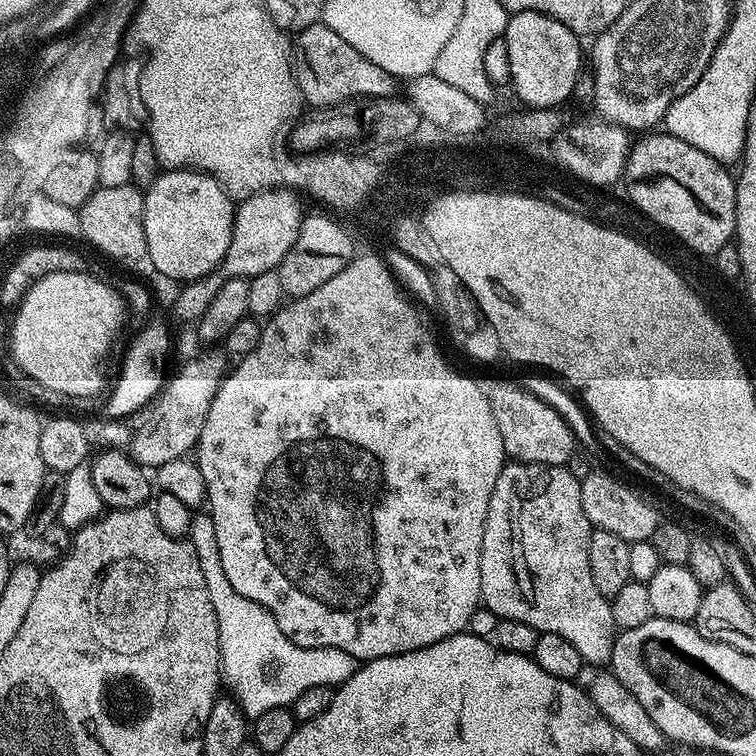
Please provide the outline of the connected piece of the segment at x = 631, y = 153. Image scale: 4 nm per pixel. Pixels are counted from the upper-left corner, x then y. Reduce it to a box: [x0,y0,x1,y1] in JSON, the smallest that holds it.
[623,130,736,256]

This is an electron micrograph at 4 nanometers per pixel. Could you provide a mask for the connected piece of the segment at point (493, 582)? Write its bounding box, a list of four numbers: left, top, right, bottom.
[480,462,618,665]

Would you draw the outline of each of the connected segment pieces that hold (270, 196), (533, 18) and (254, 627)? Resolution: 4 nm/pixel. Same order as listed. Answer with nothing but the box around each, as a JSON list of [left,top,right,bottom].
[[224,187,306,278],[502,12,581,109],[190,515,358,718]]

